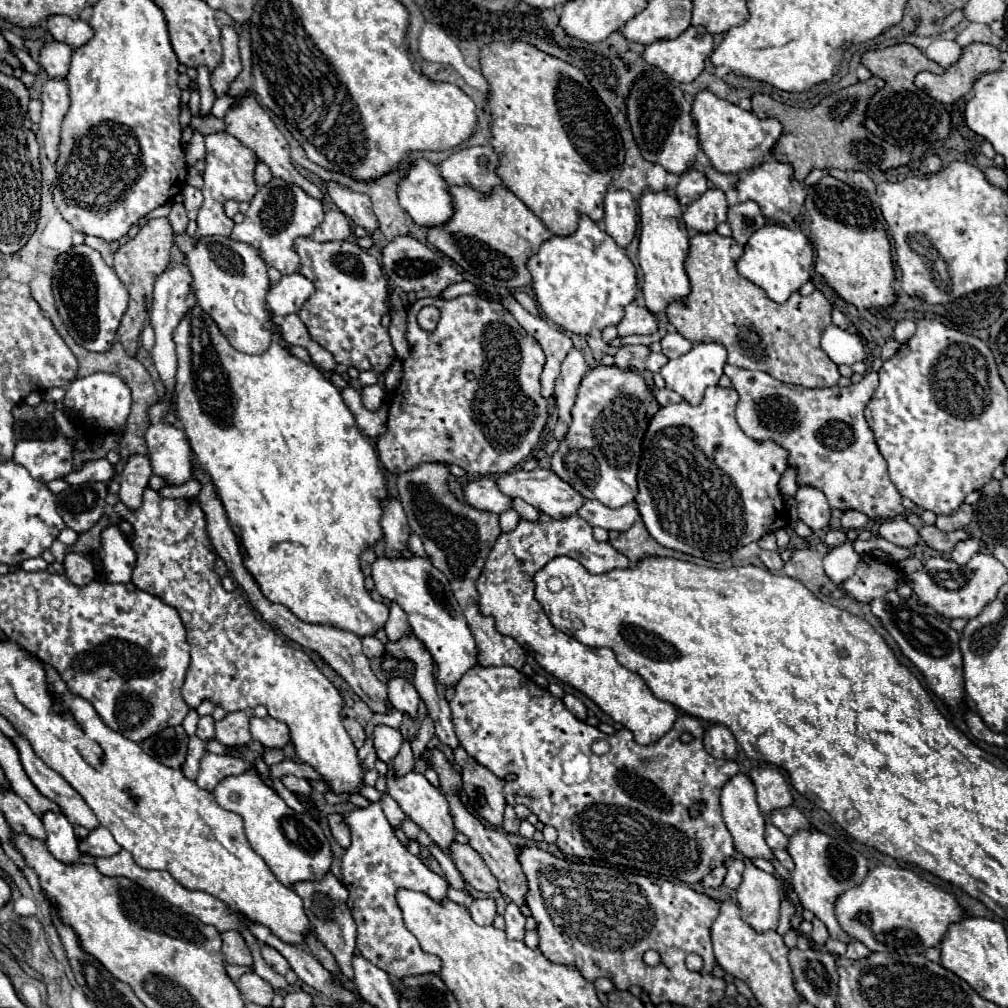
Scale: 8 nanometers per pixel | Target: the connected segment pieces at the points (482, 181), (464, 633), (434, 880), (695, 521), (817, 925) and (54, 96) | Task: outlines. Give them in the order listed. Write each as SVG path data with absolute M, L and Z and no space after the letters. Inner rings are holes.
M470 146L448 156L438 164L438 170L448 184L470 184L480 192L488 192L502 184L496 174L496 166L498 156L490 146Z
M380 556L372 564L372 580L382 598L396 602L408 616L414 636L426 646L438 664L438 680L444 686L454 686L474 664L476 644L466 618L452 596L448 578L422 556Z
M370 802L368 808L356 808L346 814L346 824L352 832L352 844L346 848L342 858L342 878L344 886L350 892L348 908L358 926L358 952L372 962L374 966L386 970L396 978L420 976L420 974L438 974L440 958L424 954L418 938L408 932L402 920L402 912L396 904L396 890L406 888L426 892L434 900L446 898L448 882L446 878L428 870L416 856L412 856L396 838L392 826L388 824L382 804Z
M710 386L698 406L688 402L662 406L644 434L644 458L640 460L640 492L636 504L650 536L672 550L720 564L734 548L758 542L764 534L786 528L788 512L778 488L780 476L788 468L788 450L774 440L756 442L748 438L734 416L738 406L734 388Z
M814 918L814 922L812 922L812 926L814 926L814 930L812 930L812 940L814 942L818 942L818 944L824 944L826 940L830 940L830 934L828 934L828 930L826 930L826 926L818 920L818 918Z
M48 78L42 86L42 118L40 136L50 162L56 160L56 142L60 140L60 122L68 112L68 86L66 80Z

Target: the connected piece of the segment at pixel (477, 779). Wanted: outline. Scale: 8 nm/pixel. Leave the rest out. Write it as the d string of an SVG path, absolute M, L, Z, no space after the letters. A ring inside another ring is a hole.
M464 748L454 750L454 760L462 768L464 792L474 812L488 824L500 826L506 806L500 778L496 778L488 768L480 766L474 758L470 758Z

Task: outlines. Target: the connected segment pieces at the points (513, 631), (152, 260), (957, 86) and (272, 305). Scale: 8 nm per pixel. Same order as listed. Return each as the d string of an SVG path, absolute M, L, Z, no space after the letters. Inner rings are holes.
M544 516L540 522L520 520L520 524L512 532L500 534L482 568L480 578L476 580L476 588L480 594L480 614L494 618L496 630L502 636L514 638L522 648L526 648L548 674L580 690L592 702L596 702L614 722L626 726L634 734L636 742L652 744L660 740L672 728L678 716L676 706L654 698L646 682L636 672L624 668L610 648L590 648L556 630L544 608L536 600L534 574L558 556L574 558L592 574L630 568L628 558L620 554L610 542L594 540L592 526L588 526L580 516L572 516L566 520Z
M156 218L156 220L150 220L148 224L144 224L140 228L140 232L128 244L120 246L114 252L114 272L118 274L118 278L128 288L128 294L130 294L128 310L126 310L122 322L120 322L120 328L118 328L118 340L122 342L124 350L130 356L136 356L136 350L138 350L140 332L142 332L142 328L146 324L148 310L150 310L150 304L152 304L152 286L154 286L154 280L170 264L172 236L174 234L172 234L172 226L170 226L168 218Z
M968 44L956 64L944 70L944 74L934 76L930 72L920 72L914 84L928 96L942 104L952 104L972 90L972 82L984 74L1002 68L1000 52L990 44Z
M294 272L282 276L278 284L270 286L266 294L266 304L270 312L276 316L294 314L302 308L302 304L310 298L312 292L314 292L314 284L306 276Z

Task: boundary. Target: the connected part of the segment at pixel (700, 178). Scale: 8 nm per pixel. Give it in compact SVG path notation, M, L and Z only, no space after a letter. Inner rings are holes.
M690 168L684 174L680 174L680 182L676 186L676 198L680 200L682 206L688 206L696 198L700 198L700 194L704 194L704 190L708 190L706 176L702 172Z

